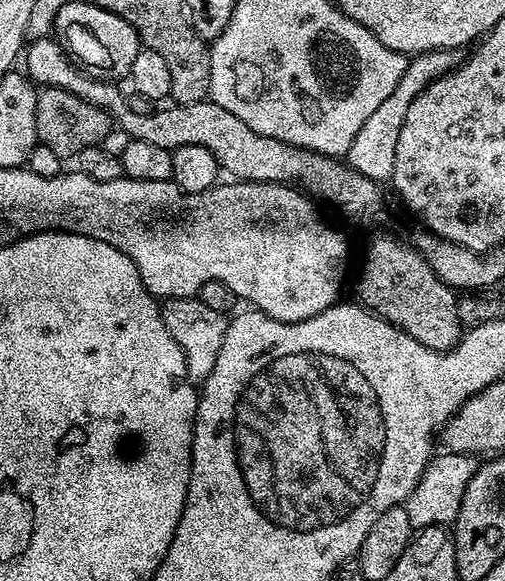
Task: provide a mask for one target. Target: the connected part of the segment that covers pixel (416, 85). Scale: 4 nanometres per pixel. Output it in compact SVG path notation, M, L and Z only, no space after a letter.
M436 49L410 56L403 76L400 77L399 83L395 83L395 91L391 91L391 95L387 95L387 99L383 99L383 103L379 103L379 108L367 118L367 123L359 127L359 135L355 135L355 143L351 143L347 154L347 163L351 168L367 175L372 181L388 182L393 176L395 143L399 143L399 131L403 131L407 107L431 82L458 68L462 61L461 49Z

